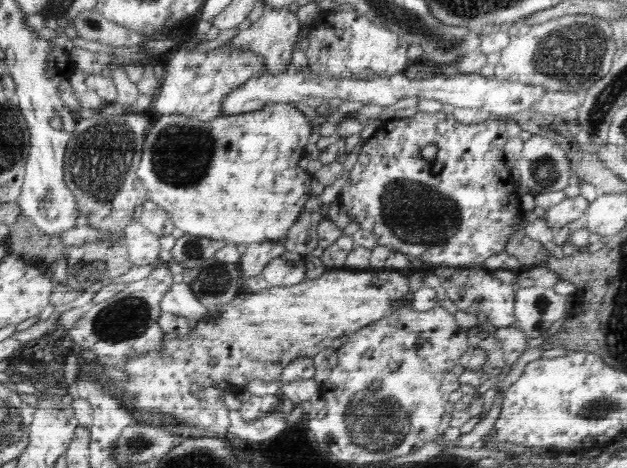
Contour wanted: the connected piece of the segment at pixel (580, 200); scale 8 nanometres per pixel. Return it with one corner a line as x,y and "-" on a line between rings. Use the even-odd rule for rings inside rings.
581,195
566,198
559,205
546,209
545,217
542,219
547,222
547,226
551,230
561,237
569,226
576,225
579,218
585,215
588,207
589,203

